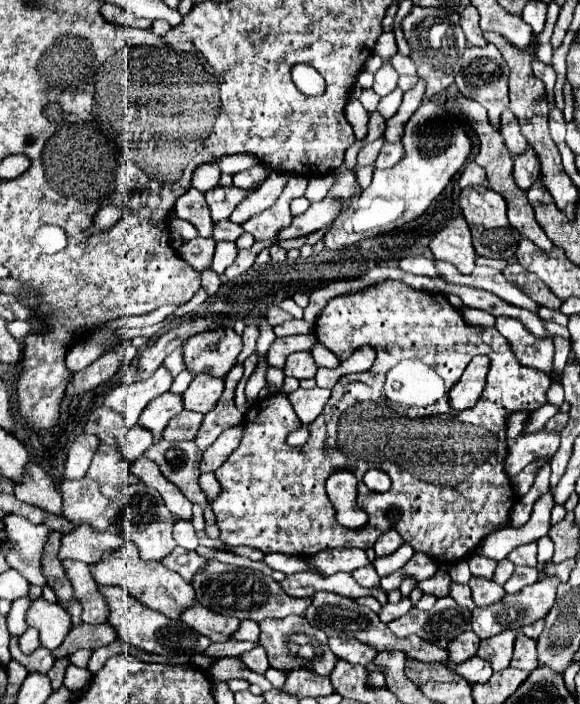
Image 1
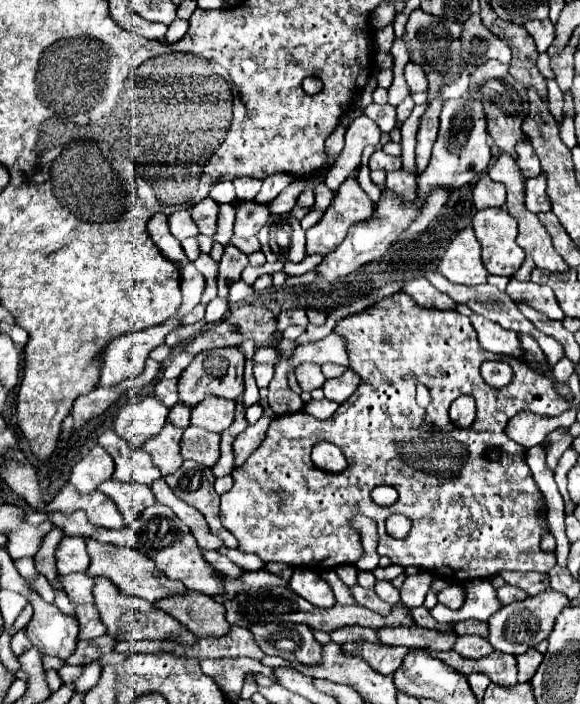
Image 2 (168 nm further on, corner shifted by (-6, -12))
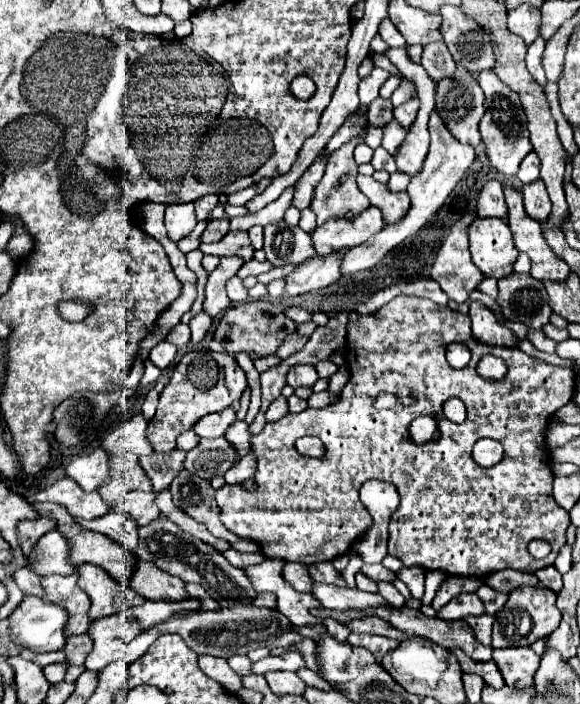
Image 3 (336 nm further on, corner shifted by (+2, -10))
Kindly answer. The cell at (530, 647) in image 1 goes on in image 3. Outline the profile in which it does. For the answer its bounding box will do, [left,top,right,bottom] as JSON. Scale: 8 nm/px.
[492,648,540,688]

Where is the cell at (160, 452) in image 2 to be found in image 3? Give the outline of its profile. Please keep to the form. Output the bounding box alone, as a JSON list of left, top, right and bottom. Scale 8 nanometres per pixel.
[140,450,186,494]

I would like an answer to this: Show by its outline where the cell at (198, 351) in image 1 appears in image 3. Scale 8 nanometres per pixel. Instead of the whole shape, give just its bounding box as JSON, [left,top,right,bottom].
[146,352,246,454]

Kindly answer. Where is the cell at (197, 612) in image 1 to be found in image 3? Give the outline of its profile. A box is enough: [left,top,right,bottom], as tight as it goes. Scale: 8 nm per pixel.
[130,560,188,600]

